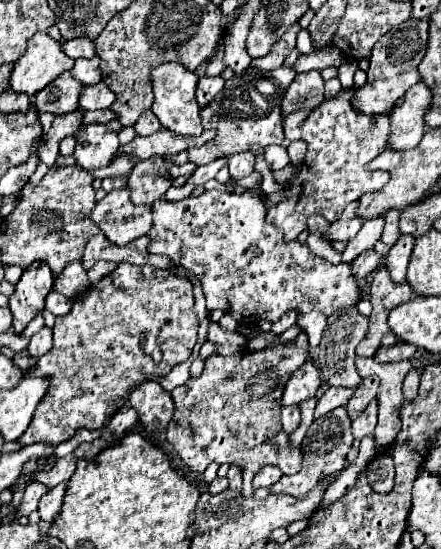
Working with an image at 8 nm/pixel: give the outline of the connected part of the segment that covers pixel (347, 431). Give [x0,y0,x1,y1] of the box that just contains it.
[271,408,353,496]

